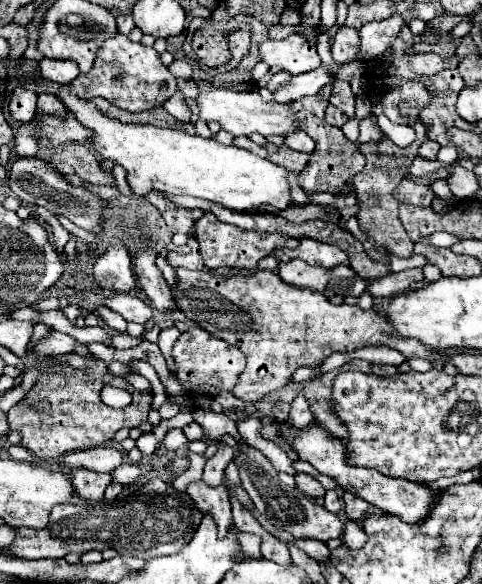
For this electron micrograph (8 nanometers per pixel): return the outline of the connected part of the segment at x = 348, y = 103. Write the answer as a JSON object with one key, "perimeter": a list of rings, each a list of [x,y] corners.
{"perimeter":[[[334,80],[334,90],[330,96],[330,104],[334,104],[338,110],[342,110],[348,118],[354,118],[354,100],[356,96],[350,90],[350,84],[346,80]]]}

